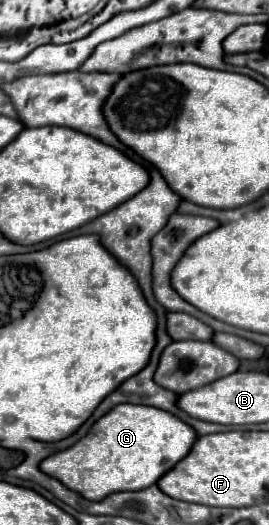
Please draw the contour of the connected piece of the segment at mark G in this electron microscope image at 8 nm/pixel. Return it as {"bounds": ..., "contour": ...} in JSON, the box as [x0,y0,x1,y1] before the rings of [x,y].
{"bounds":[39,405,195,501],"contour":[[[117,405],[95,421],[89,433],[73,447],[43,459],[39,469],[81,497],[101,501],[117,491],[151,487],[189,453],[195,439],[195,429],[167,411],[145,405]]]}

